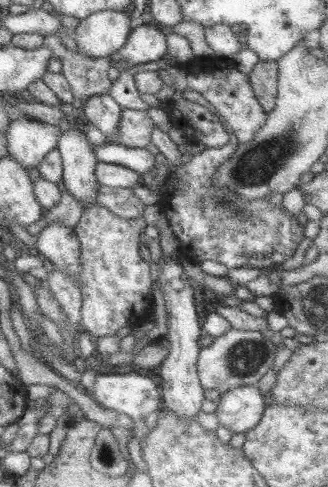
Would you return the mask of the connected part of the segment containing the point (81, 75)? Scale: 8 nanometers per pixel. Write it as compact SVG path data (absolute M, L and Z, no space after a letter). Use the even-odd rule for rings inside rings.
M61 34L48 35L44 45L61 58L62 73L70 80L72 90L81 103L89 96L107 94L112 89L114 81L109 73L112 66L111 55L93 58L71 51L64 44Z

